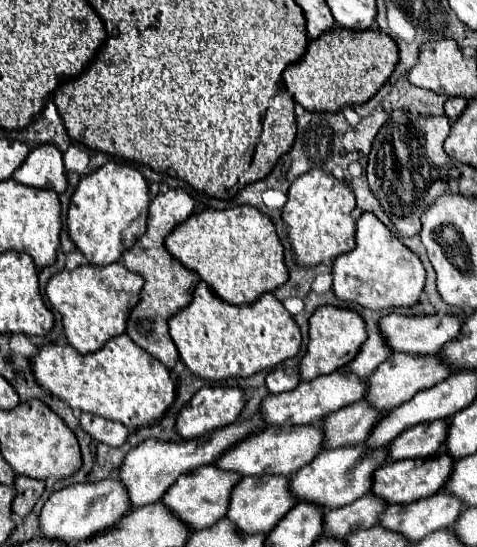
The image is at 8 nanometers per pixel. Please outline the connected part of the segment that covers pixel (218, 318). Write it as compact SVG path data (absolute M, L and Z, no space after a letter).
M200 281L194 289L192 301L188 307L180 309L170 321L170 335L178 347L180 359L184 365L198 377L206 381L224 381L224 379L236 379L236 377L250 377L262 369L272 369L274 365L282 363L288 357L294 357L300 349L300 329L294 323L292 315L282 307L278 299L274 299L272 293L264 293L258 301L246 303L246 305L230 305L216 297L210 287Z

